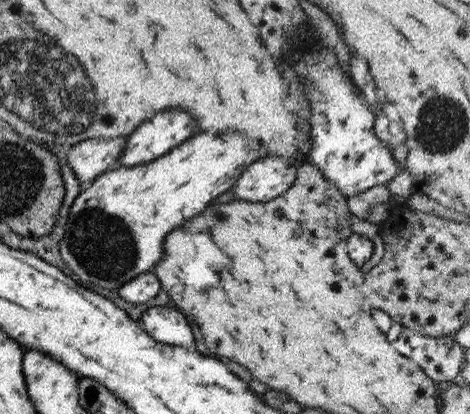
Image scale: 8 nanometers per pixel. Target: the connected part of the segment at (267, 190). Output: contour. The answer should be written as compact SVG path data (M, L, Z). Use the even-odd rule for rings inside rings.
M264 157L246 166L229 190L242 202L268 202L288 190L296 179L299 162L290 157Z

